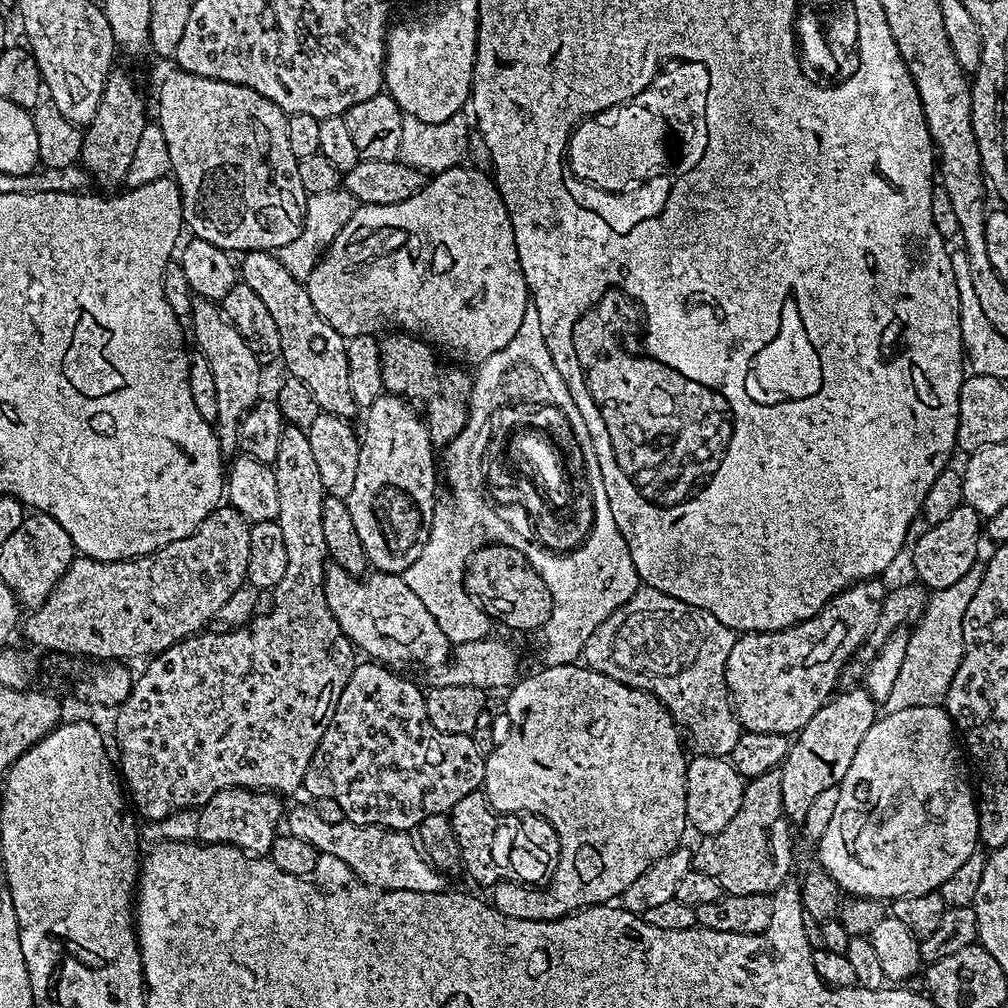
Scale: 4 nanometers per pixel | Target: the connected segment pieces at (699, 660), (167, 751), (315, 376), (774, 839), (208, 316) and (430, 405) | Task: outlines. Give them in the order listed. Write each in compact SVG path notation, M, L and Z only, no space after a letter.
M641 586L622 607L610 614L610 618L606 618L606 622L602 622L602 626L598 626L598 630L594 630L594 634L590 634L588 641L582 645L583 663L595 672L628 684L634 690L651 694L657 701L668 700L667 711L677 725L686 729L687 739L688 736L692 739L691 751L695 755L728 758L742 731L726 680L726 660L730 658L736 637L737 633L731 628L716 623L714 614L678 598L670 598L670 594L662 594L662 590Z
M288 424L282 434L282 446L278 450L276 463L272 465L274 478L278 478L278 502L280 503L279 524L282 526L282 538L286 538L286 575L282 582L271 589L272 605L268 612L261 611L239 626L229 627L224 632L208 632L201 630L193 635L179 640L164 652L151 657L141 676L137 675L132 681L132 692L119 705L116 716L116 744L120 747L120 760L118 756L118 772L126 785L127 795L131 803L140 807L145 821L155 822L166 819L172 812L183 808L199 809L218 790L227 788L254 788L266 792L285 794L284 792L300 792L304 783L304 775L314 758L314 750L322 742L322 734L326 734L328 722L334 718L334 710L338 706L338 698L342 698L342 690L346 690L346 682L350 682L350 674L356 669L358 652L342 626L338 624L326 598L324 589L324 573L330 564L326 534L322 530L322 502L326 495L322 486L322 477L318 474L318 465L310 446L307 431Z
M246 252L243 253L241 260L244 261L239 261L238 272L242 277L242 283L250 286L250 290L254 290L258 294L258 298L262 298L262 303L266 305L266 310L270 310L270 314L278 326L279 359L284 360L285 366L288 367L287 375L298 378L302 382L306 382L306 386L310 386L310 394L314 394L320 411L352 418L352 415L358 411L358 405L352 397L352 383L348 369L348 344L343 331L330 326L330 322L326 322L326 318L320 316L320 311L310 298L305 281L294 278L294 274L290 274L290 270L286 270L286 266L282 266L279 255L272 252Z
M780 768L770 770L761 776L753 776L745 783L742 806L738 814L730 818L730 826L712 836L704 836L700 845L694 848L695 871L710 874L719 882L721 889L729 896L738 894L772 894L777 888L785 887L788 871L792 868L792 832L790 821L784 814L782 806L782 774Z
M203 298L193 299L190 317L190 336L196 339L199 355L210 362L210 374L214 374L214 390L218 397L218 414L214 421L216 437L220 440L220 450L225 457L237 455L240 447L238 426L244 415L262 398L260 392L260 364L261 357L242 338L240 331L229 322L224 315L224 309L217 301Z
M411 334L385 336L388 337L385 338L384 344L379 345L380 373L385 389L391 395L403 396L419 405L429 432L455 434L462 431L468 420L473 377L464 373L458 365L439 360L436 357L437 349L427 339Z

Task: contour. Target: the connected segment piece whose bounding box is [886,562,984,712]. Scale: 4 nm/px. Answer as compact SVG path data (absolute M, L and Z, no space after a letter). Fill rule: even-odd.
M978 562L970 566L970 570L966 570L966 574L958 578L958 582L954 582L954 586L937 588L929 595L923 615L911 629L902 670L895 679L886 703L888 712L910 710L914 706L939 705L948 695L950 682L954 682L954 674L958 674L958 666L964 657L962 618L966 614L966 606L970 606L970 598L974 598L982 582L983 573L984 564Z

